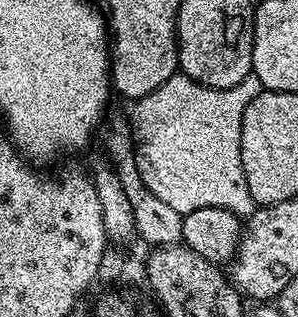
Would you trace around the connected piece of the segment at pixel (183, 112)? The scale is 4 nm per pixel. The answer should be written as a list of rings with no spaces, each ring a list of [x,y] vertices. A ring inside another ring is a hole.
[[[250,73],[231,89],[215,89],[196,83],[191,77],[175,74],[167,77],[155,93],[147,93],[147,97],[136,100],[127,112],[129,130],[133,133],[133,156],[139,169],[139,177],[143,177],[143,185],[148,194],[159,197],[166,205],[171,205],[184,216],[193,210],[218,208],[231,213],[248,217],[253,214],[255,204],[251,197],[251,189],[247,189],[247,177],[243,173],[243,157],[241,156],[241,130],[243,129],[243,113],[251,101],[262,91],[259,77]]]

